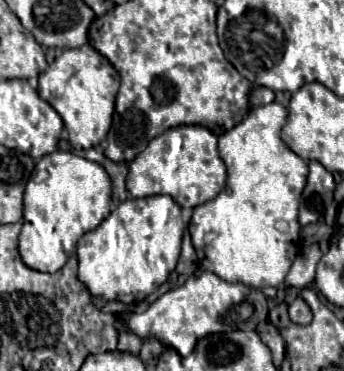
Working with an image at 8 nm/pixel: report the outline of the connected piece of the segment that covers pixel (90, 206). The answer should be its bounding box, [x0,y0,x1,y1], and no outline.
[18,151,111,273]

